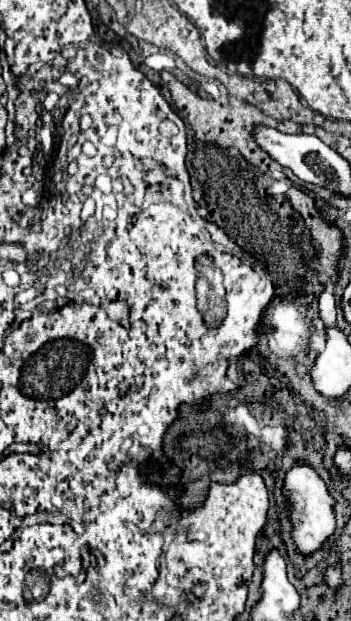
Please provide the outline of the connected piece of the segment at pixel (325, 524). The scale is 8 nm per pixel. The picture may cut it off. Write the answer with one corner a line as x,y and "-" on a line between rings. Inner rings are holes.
295,461
293,467
285,473
283,479
283,495
289,499
289,521
291,521
291,539
299,555
309,557
323,549
323,543
335,533
335,499
327,489
327,483
317,475
317,471
303,463

